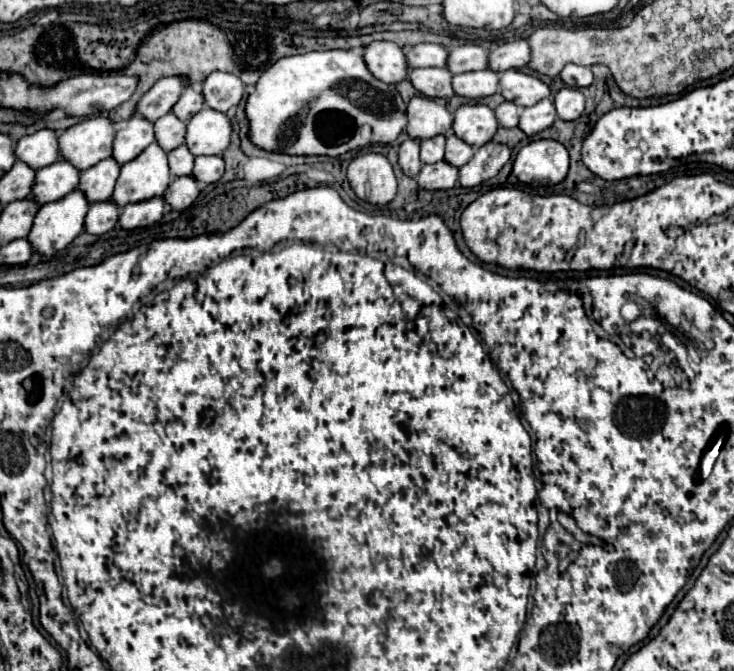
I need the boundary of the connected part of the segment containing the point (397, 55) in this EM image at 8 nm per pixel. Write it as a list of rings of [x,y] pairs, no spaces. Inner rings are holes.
[[[372,41],[370,45],[366,45],[364,63],[368,71],[384,83],[398,83],[408,75],[404,51],[392,41]]]

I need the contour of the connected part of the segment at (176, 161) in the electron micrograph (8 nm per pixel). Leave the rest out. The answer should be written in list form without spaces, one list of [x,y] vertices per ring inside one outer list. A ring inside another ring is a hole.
[[[180,145],[178,149],[168,153],[168,165],[170,165],[170,173],[174,177],[182,177],[182,175],[192,175],[192,167],[194,167],[194,155],[188,151],[188,147]]]

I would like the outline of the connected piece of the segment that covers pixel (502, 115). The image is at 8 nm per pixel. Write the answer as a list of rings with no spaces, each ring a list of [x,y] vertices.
[[[504,101],[502,105],[498,105],[498,109],[494,111],[496,113],[496,119],[502,127],[516,127],[518,125],[518,119],[520,119],[520,107],[510,103],[510,101]]]

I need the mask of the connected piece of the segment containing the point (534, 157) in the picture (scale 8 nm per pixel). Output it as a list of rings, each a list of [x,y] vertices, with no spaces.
[[[540,139],[524,145],[514,159],[514,175],[522,183],[548,179],[560,183],[570,167],[568,151],[554,139]]]

